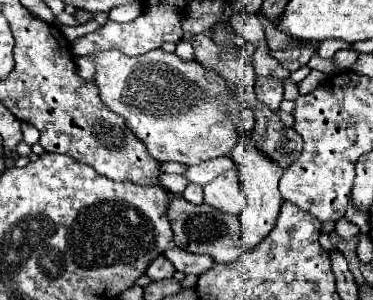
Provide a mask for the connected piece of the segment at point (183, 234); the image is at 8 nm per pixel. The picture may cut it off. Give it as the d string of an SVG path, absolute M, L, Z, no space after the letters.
M172 194L168 218L172 220L174 242L178 248L184 248L184 250L194 252L194 254L208 254L216 262L222 262L222 264L230 264L244 254L242 226L240 226L240 218L234 214L218 212L216 208L210 208L208 204L194 206L194 204L186 202L182 196Z

